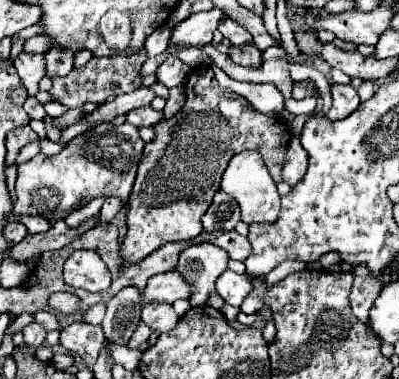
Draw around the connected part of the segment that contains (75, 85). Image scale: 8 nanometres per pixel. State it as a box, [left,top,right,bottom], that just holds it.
[49,48,147,108]

